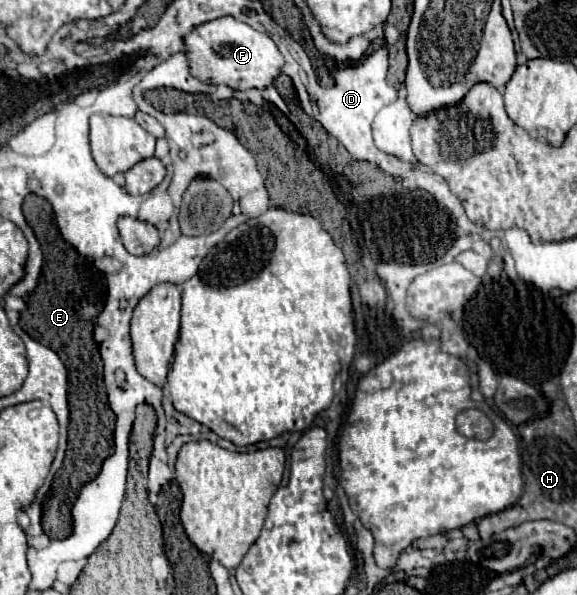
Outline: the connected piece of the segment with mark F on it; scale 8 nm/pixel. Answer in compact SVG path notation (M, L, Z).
M220 17L196 27L184 43L188 47L192 73L202 81L214 81L236 91L248 91L252 87L264 89L272 85L282 73L284 57L274 41L266 33L256 31L234 17Z

